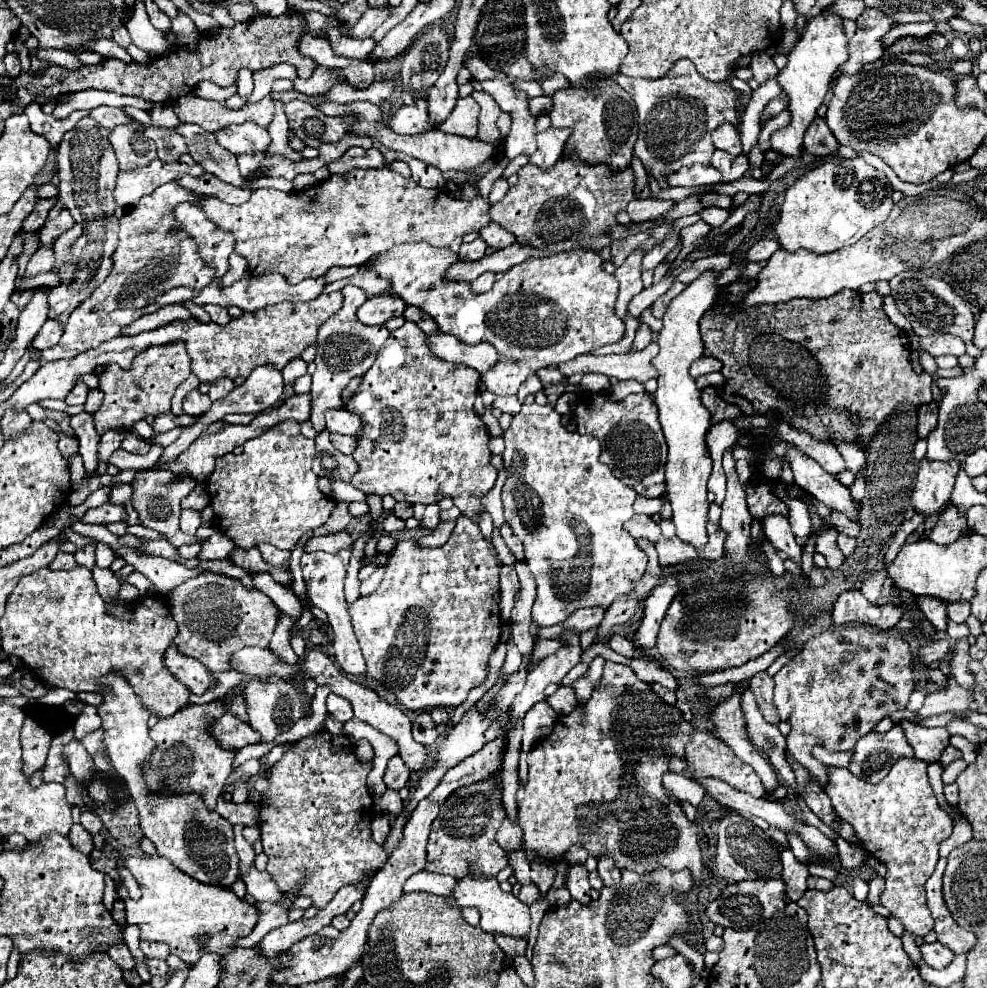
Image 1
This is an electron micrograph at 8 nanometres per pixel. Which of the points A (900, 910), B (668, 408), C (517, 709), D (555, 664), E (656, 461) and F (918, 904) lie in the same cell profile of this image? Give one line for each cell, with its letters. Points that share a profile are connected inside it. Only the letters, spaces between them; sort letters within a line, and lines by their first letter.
A F
B
C D
E

